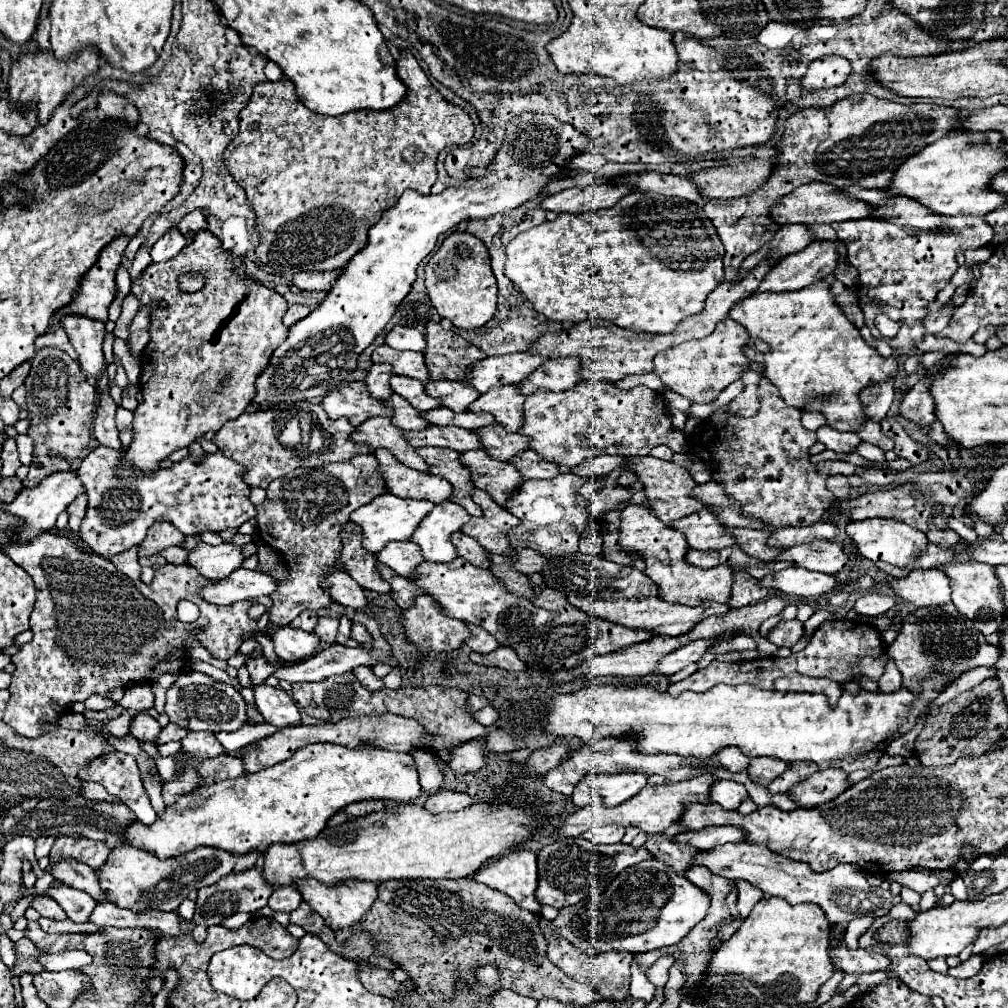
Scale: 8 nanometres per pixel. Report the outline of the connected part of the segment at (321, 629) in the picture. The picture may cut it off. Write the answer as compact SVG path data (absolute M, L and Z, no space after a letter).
M321 618L321 622L317 622L317 628L313 628L313 632L323 642L333 644L335 642L335 634L337 634L337 626L339 626L339 620L335 620L335 618Z

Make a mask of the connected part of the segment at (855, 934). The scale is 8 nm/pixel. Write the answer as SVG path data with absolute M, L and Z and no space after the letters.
M857 916L855 920L851 920L851 922L847 924L847 934L845 934L845 938L847 938L847 947L851 950L858 949L858 938L871 926L871 922L877 926L877 924L885 922L885 920L889 920L889 916L887 916L887 918L873 918L873 920L871 920L869 916L865 916L865 918Z

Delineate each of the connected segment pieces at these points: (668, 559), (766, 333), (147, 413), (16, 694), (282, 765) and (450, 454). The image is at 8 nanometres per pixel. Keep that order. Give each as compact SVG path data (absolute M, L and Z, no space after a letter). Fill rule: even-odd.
M629 504L621 510L621 524L619 524L619 540L617 546L623 552L637 552L645 560L645 574L659 586L661 598L671 604L685 604L685 606L699 606L707 600L713 602L727 602L731 596L733 586L733 570L721 564L709 570L689 566L685 562L687 542L685 536L669 526L663 526L659 518L651 514L647 506Z
M819 280L797 292L781 292L781 294L753 294L739 304L735 304L729 316L745 326L753 338L761 338L771 346L771 352L763 354L765 360L765 376L779 388L783 400L789 406L807 412L821 412L827 418L827 424L841 432L857 432L863 422L867 422L865 408L861 406L857 394L861 388L871 384L881 384L889 378L897 376L897 358L883 358L875 348L871 348L859 334L859 330L847 320L841 308L833 302L833 294L825 280Z
M211 230L197 232L191 242L185 246L177 258L169 262L151 262L133 282L131 294L137 296L139 306L151 306L153 302L167 302L167 308L153 308L149 314L149 344L141 356L141 394L143 404L135 410L135 440L125 452L125 462L119 468L121 476L131 476L135 468L143 472L153 472L159 468L159 462L169 458L171 452L179 448L187 448L197 438L205 436L209 430L217 432L225 422L237 418L247 410L253 402L255 380L261 370L269 364L273 350L287 338L287 326L283 326L281 318L287 312L287 300L259 286L253 278L245 274L241 256L235 256L221 248L221 240ZM199 272L205 276L207 284L201 292L183 294L177 286L179 274Z
M45 532L39 538L35 538L31 544L21 542L5 542L1 546L5 554L21 566L33 580L37 588L37 602L31 614L29 630L33 632L31 642L23 644L17 654L13 654L11 662L15 666L13 682L9 686L11 700L7 704L3 722L11 726L17 734L27 738L37 738L43 734L41 726L49 722L51 732L59 728L57 720L65 706L61 706L57 700L71 702L85 702L91 694L99 692L107 696L111 688L127 688L129 682L155 682L161 674L167 672L183 672L185 666L189 666L187 656L187 644L193 640L201 640L203 646L211 652L213 658L229 660L237 648L241 646L241 638L245 634L253 634L257 628L257 622L247 616L247 608L251 602L237 602L231 606L217 606L209 604L203 598L199 598L199 590L211 580L197 574L197 570L189 564L171 564L155 566L155 578L151 584L145 584L141 580L125 578L109 560L81 552L69 538L57 536L53 532ZM179 600L191 600L199 606L201 614L193 624L183 624L177 620L177 602ZM195 628L203 628L197 636L187 636L187 632Z
M309 744L299 748L289 760L283 760L261 772L241 774L239 778L213 782L189 794L183 794L181 798L177 798L177 802L165 806L163 816L159 816L153 822L153 826L145 826L139 820L131 822L123 832L123 844L151 852L161 860L181 856L199 846L221 848L237 856L247 852L265 854L271 844L295 844L295 842L317 836L327 824L327 820L337 810L341 810L343 806L351 802L367 800L367 798L413 802L419 796L421 796L421 786L417 778L417 768L409 754L387 752L373 746L361 748L361 750L349 750L337 744Z
M417 448L417 454L425 458L429 464L429 474L435 474L439 478L447 478L453 486L451 502L459 504L465 508L465 502L471 500L471 474L465 470L465 466L459 462L457 452L445 450L445 448Z

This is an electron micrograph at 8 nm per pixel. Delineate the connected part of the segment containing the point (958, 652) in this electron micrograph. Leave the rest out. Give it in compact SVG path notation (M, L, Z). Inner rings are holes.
M949 602L943 606L917 608L913 614L901 620L901 630L895 642L887 648L889 656L895 660L899 672L903 674L903 686L911 692L921 690L921 680L929 676L933 670L937 672L953 672L955 676L967 672L977 666L993 666L1001 652L997 646L989 644L985 636L969 622L969 618L961 616L957 608Z

